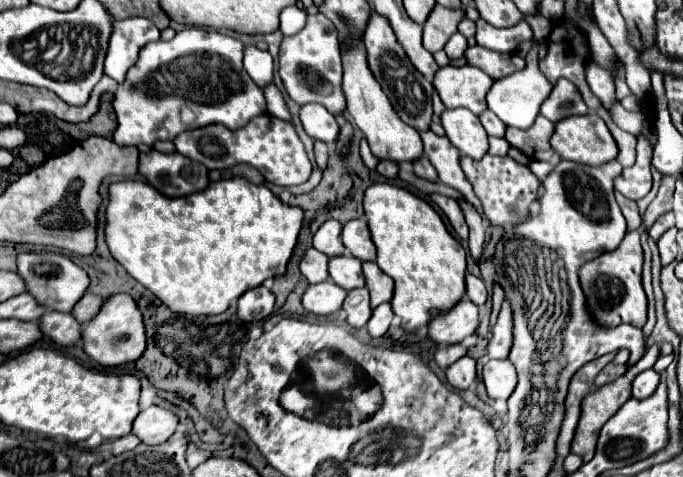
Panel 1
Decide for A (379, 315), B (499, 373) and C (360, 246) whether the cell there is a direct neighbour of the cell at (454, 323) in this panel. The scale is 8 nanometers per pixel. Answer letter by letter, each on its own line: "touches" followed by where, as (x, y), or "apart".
A: apart
B: apart
C: apart

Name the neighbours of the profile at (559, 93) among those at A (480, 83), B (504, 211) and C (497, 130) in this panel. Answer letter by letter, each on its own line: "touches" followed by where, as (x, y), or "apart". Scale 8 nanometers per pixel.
A: apart
B: apart
C: apart

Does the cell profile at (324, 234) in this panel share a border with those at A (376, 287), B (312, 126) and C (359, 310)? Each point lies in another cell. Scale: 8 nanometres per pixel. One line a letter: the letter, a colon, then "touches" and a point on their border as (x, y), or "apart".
A: apart
B: apart
C: apart

